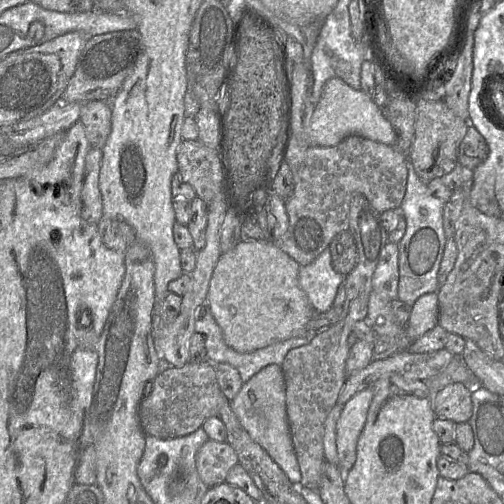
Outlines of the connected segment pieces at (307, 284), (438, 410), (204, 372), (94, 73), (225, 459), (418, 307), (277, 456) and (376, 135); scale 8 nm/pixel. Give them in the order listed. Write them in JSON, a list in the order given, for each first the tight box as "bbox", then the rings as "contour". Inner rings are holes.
[{"bbox":[298,247,345,312],"contour":[[[329,247],[310,264],[300,266],[298,277],[315,312],[327,312],[333,307],[338,288],[345,280],[333,269]]]},{"bbox":[432,383,472,423],"contour":[[[452,383],[432,396],[436,417],[457,423],[468,422],[472,416],[471,390],[463,383]]]},{"bbox":[139,360,224,439],"contour":[[[209,360],[194,363],[188,361],[182,367],[172,367],[159,373],[153,380],[152,391],[139,404],[139,419],[145,435],[159,439],[173,439],[189,435],[200,427],[205,420],[218,416],[224,395],[221,392],[216,376],[215,364]]]},{"bbox":[55,29,142,105],"contour":[[[137,29],[108,32],[90,37],[79,56],[73,76],[58,104],[55,105],[63,102],[113,100],[141,54],[142,40]]]},{"bbox":[196,440,238,488],"contour":[[[208,440],[196,454],[200,480],[209,488],[225,482],[229,471],[238,464],[234,449],[226,441]]]},{"bbox":[406,292,438,342],"contour":[[[437,292],[426,293],[412,306],[406,333],[413,342],[436,325],[438,325],[438,295]]]},{"bbox":[230,365,301,486],"contour":[[[267,365],[243,383],[236,397],[230,401],[230,406],[251,439],[269,454],[294,485],[299,486],[301,472],[287,417],[286,386],[281,365]]]},{"bbox":[308,78,395,147],"contour":[[[331,78],[324,85],[321,98],[316,104],[308,138],[310,146],[331,147],[351,135],[360,136],[386,145],[394,145],[395,131],[372,97],[356,90],[340,78]]]}]

